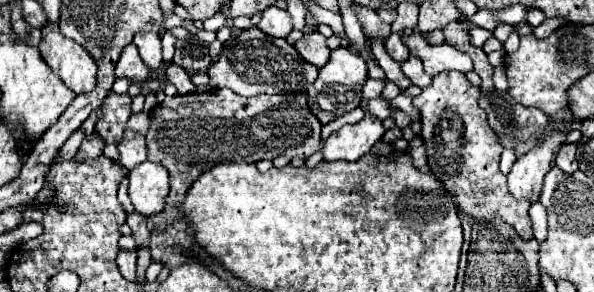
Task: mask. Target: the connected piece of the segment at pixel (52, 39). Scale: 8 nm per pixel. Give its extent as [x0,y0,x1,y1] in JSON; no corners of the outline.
[38,24,98,94]

